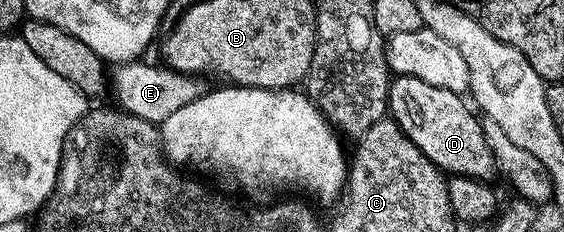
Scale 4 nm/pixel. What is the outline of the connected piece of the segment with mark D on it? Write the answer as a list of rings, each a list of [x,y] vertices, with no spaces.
[[[398,75],[390,81],[387,114],[409,137],[411,144],[446,175],[462,174],[489,180],[495,174],[493,153],[482,119],[469,111],[470,103],[465,100],[450,89],[438,88],[413,76]]]

